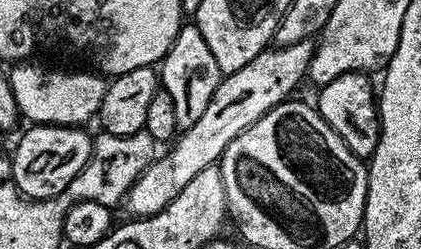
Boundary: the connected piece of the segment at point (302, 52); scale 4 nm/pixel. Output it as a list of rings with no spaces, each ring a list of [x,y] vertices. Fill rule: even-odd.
[[[312,40],[267,47],[255,55],[247,67],[239,67],[239,71],[224,74],[211,103],[207,103],[198,121],[191,123],[191,127],[184,129],[172,142],[173,150],[166,157],[158,156],[150,161],[139,179],[135,179],[123,202],[123,209],[129,212],[128,216],[133,219],[150,217],[166,209],[171,199],[175,199],[175,195],[179,195],[179,191],[183,191],[183,187],[187,187],[187,183],[199,175],[199,171],[220,162],[227,143],[231,143],[235,135],[251,127],[251,123],[267,115],[267,111],[271,111],[281,101],[290,100],[294,96],[293,88],[301,80],[306,80],[314,48]]]

